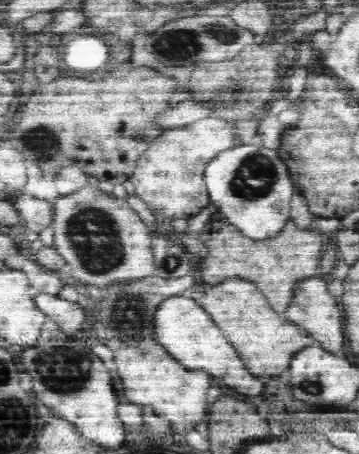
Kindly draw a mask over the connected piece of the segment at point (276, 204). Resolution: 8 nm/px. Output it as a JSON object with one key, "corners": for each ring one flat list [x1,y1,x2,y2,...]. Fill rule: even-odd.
{"corners":[[257,141,235,146,206,166,205,184,211,203,242,236,259,241,274,239,291,220,294,180,277,149,266,148]]}

